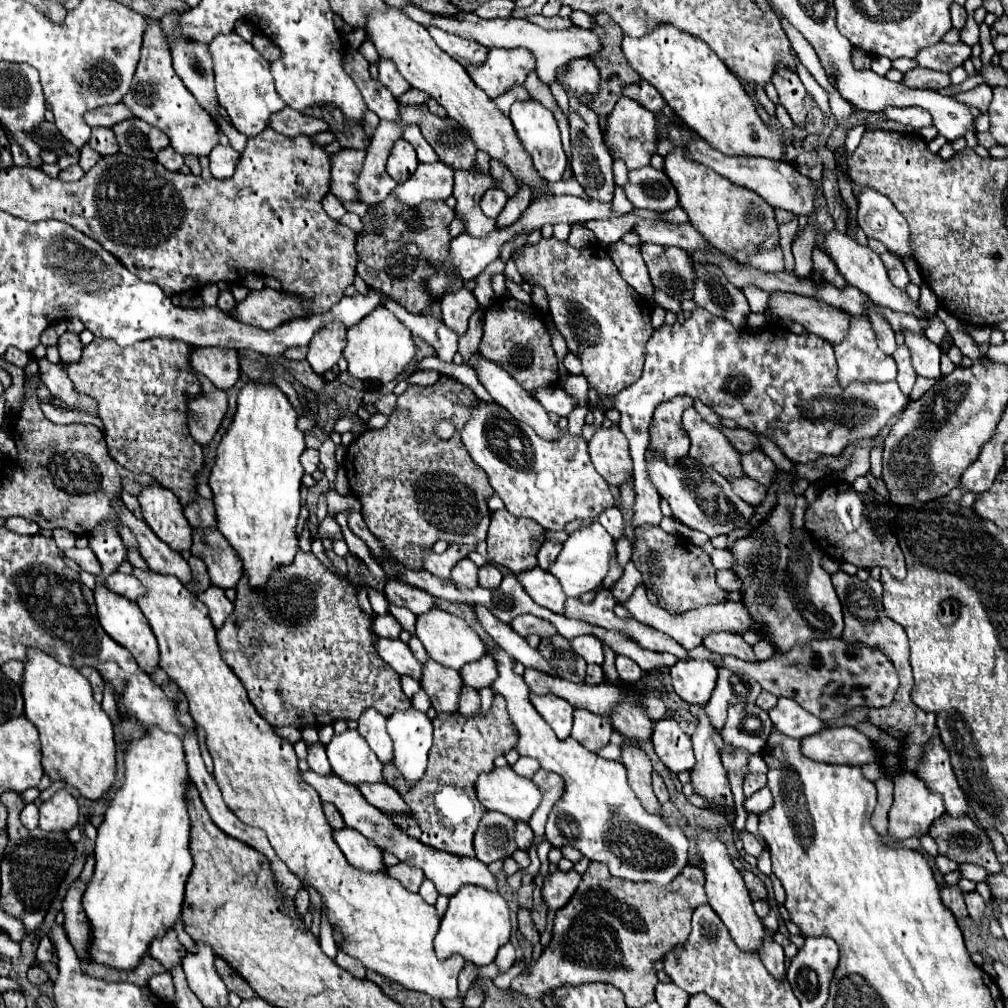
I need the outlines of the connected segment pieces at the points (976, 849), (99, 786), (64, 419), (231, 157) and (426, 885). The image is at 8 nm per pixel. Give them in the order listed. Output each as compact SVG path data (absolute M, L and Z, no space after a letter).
M943 813L943 817L933 821L929 835L935 839L939 855L945 855L955 863L981 865L991 873L1001 871L985 829L981 829L969 815L955 819L949 817L949 813Z
M29 649L21 691L25 699L25 717L39 729L43 771L49 779L63 779L91 801L101 799L113 789L117 773L113 723L93 699L91 683L75 667L65 667L39 649Z
M40 402L40 408L45 416L53 423L73 423L73 421L81 421L81 423L93 423L99 429L103 429L103 423L99 417L89 415L89 413L79 413L79 411L63 411L63 409L55 409L49 403Z
M217 145L211 155L209 155L209 161L211 161L211 175L215 179L227 179L233 175L235 171L235 165L239 161L239 153L233 149L233 147L223 147L223 145Z
M427 879L423 881L423 885L421 885L421 889L419 889L419 895L421 895L429 905L435 905L435 901L437 901L437 897L439 897L435 885L433 885L431 881L427 881Z

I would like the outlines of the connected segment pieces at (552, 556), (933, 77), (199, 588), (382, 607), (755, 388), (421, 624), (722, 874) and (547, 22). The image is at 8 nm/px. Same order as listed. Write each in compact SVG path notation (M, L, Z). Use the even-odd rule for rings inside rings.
M547 539L547 541L543 543L543 547L539 549L539 555L537 555L539 567L541 567L541 569L547 569L547 567L557 559L561 547L563 547L561 541L557 541L557 539Z
M915 67L915 69L905 73L903 83L911 89L933 89L933 91L937 91L941 87L951 85L951 79L949 79L949 73L939 73L939 71Z
M191 557L191 559L189 559L189 567L191 567L191 575L193 575L193 579L191 579L185 587L187 587L193 595L203 593L203 591L211 585L205 563L203 563L199 557ZM195 581L197 581L197 583L195 583Z
M367 587L367 595L369 595L369 599L371 599L371 597L375 597L375 607L373 607L375 615L385 615L385 613L389 613L389 605L387 605L387 601L385 601L383 593L379 593L379 591L375 591L375 589Z
M697 307L693 315L683 323L675 325L661 325L653 331L645 345L645 365L643 375L637 383L623 389L615 399L599 397L601 409L607 411L615 407L621 413L619 429L629 439L631 445L631 459L633 459L633 491L635 491L635 505L633 505L633 525L659 525L663 515L659 509L659 493L653 487L647 463L645 463L645 451L649 445L649 425L655 407L661 401L669 401L675 395L691 395L693 399L703 401L707 407L711 407L719 417L731 417L741 429L747 429L757 435L765 435L769 441L773 441L785 457L789 457L795 463L809 463L825 455L841 455L843 449L849 443L857 443L863 439L873 439L879 435L883 425L899 415L905 405L909 403L909 397L901 393L897 381L853 381L847 389L843 389L837 381L837 361L833 347L811 333L795 335L781 327L767 327L759 333L737 333L737 329L719 319L713 317L709 311Z
M433 607L427 613L417 615L415 629L417 629L417 637L423 643L425 651L429 653L429 657L433 661L441 663L443 667L459 671L463 665L481 659L483 653L485 653L483 641L479 639L479 635L465 621L455 617L455 615L451 615L451 613L447 613L447 611L441 611L439 607Z
M697 829L697 833L699 833L699 839L697 839L699 853L701 853L701 859L705 861L705 877L707 877L705 889L707 889L709 905L721 917L721 921L729 929L731 939L735 941L735 945L741 951L745 951L745 953L759 953L761 947L763 947L765 929L763 929L763 923L757 917L757 913L753 911L753 903L751 903L751 897L747 893L747 887L745 887L739 871L733 867L731 857L727 853L727 847L719 841L717 835L713 835L709 831Z
M529 15L527 17L529 21L533 21L535 25L539 25L539 27L543 27L543 29L569 29L569 27L575 27L573 23L571 23L571 19L569 17L551 17L551 19L545 19L543 15Z

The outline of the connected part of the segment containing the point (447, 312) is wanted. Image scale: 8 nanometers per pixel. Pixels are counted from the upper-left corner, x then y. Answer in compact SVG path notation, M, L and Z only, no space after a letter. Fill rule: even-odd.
M459 289L457 293L449 293L441 299L441 321L457 335L463 335L467 331L467 319L477 309L479 303L473 297L473 293L469 293L467 289Z

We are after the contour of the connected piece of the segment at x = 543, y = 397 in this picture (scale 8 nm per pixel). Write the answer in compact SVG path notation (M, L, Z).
M547 387L547 389L537 389L533 397L549 411L557 413L561 417L567 417L575 409L575 401L561 389L561 387Z

